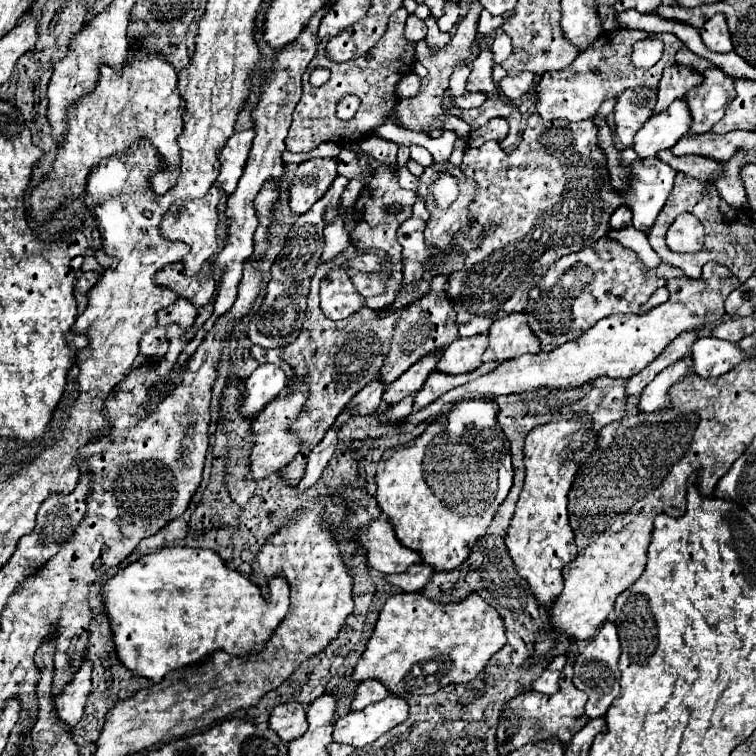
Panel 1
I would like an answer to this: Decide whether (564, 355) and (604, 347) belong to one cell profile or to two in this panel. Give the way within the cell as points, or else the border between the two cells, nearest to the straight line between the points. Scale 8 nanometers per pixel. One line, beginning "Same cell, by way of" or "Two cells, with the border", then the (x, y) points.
Same cell, by way of (584, 353)

